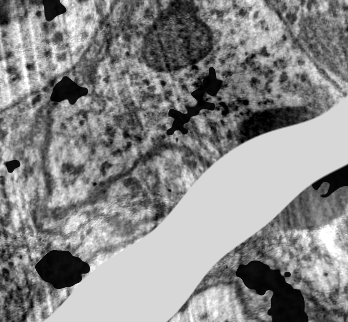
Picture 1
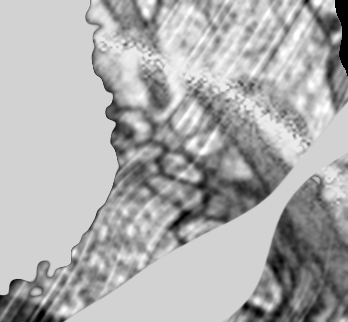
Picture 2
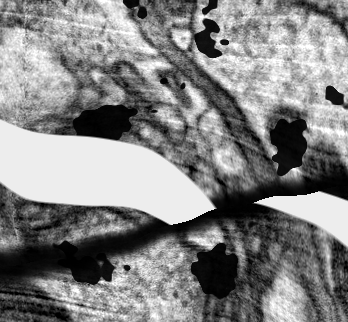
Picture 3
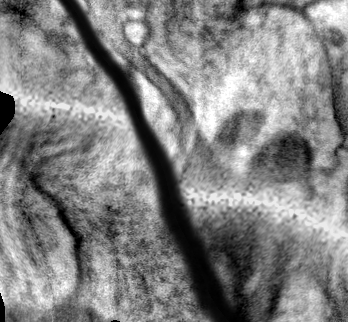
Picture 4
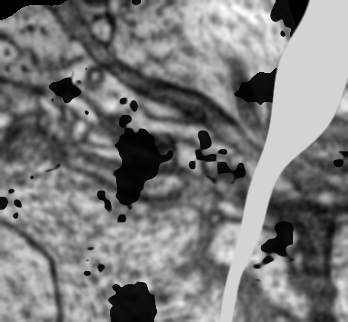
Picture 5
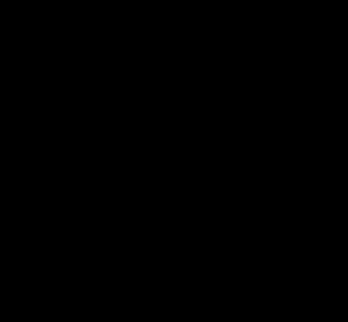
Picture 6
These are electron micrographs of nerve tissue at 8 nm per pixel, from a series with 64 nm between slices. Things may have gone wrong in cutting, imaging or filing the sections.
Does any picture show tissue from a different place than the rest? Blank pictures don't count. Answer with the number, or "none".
1

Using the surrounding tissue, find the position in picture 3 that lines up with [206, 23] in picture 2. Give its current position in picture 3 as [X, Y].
[244, 53]

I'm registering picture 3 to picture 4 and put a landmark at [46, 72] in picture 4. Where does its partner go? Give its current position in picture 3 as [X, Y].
[49, 86]

